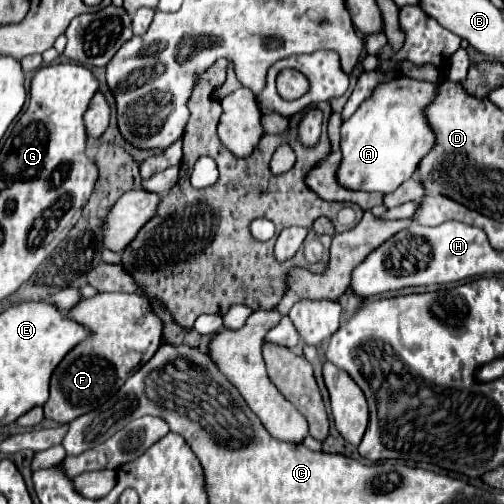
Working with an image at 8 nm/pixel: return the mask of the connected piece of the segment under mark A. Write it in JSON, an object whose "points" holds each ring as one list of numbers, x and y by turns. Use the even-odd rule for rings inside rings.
{"points":[[397,71,395,77,389,77,375,87,371,97,359,105,359,109,347,119,341,127,341,153,343,161,339,167,339,183,343,183,349,189,361,189,361,191,379,191,379,193,393,193,401,183,407,179,413,179,419,171,421,159,431,151,435,143,435,131,431,131,431,125,427,123,425,109,433,103,435,95,439,91,439,83,435,81,423,81,413,79,409,75,401,75]]}

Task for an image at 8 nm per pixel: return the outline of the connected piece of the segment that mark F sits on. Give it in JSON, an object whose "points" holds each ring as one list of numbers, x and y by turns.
{"points":[[97,293,77,303,69,315,77,323,89,327,93,335,79,343,67,359,59,363,59,373,55,369,51,377,51,395,43,407,45,417,57,423,71,423,115,395,123,383,157,353,165,329,163,321,141,293]]}

